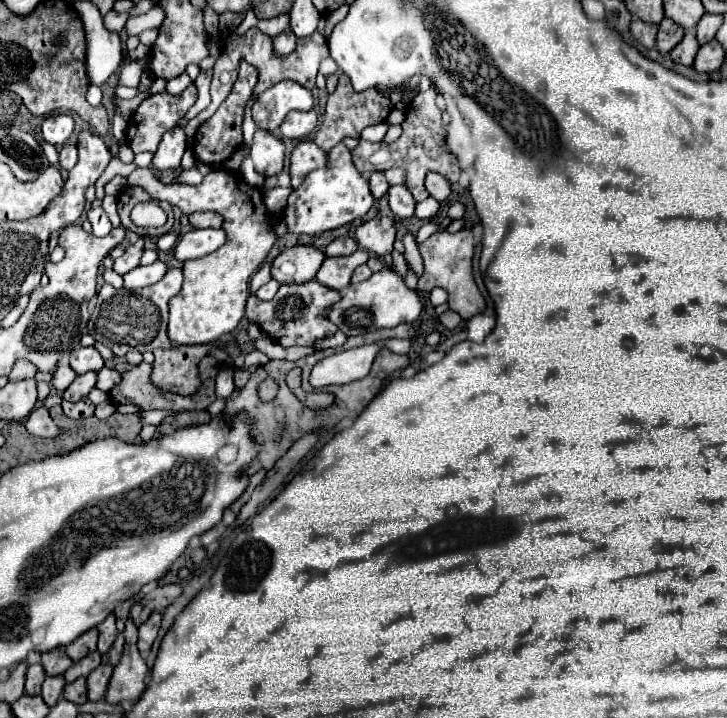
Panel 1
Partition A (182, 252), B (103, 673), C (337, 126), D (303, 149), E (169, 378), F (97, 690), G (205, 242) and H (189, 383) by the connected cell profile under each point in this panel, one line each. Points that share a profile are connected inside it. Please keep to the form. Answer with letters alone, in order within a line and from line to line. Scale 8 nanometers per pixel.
A G
B F
C
D
E H

